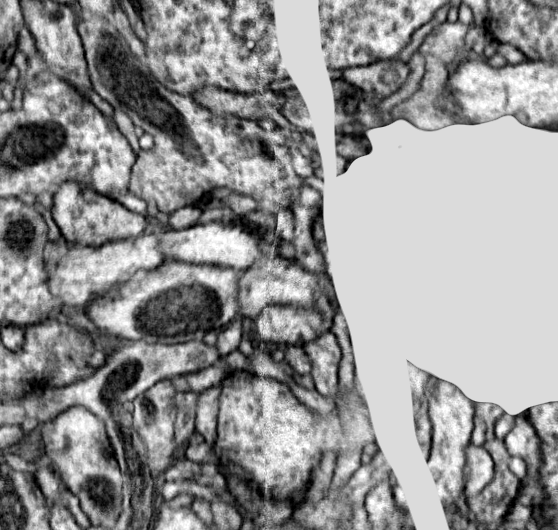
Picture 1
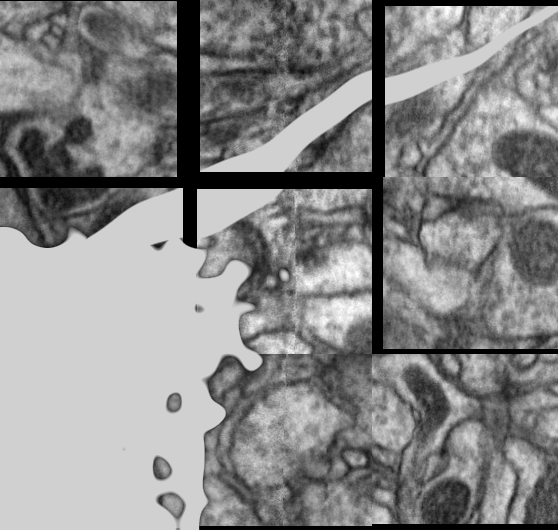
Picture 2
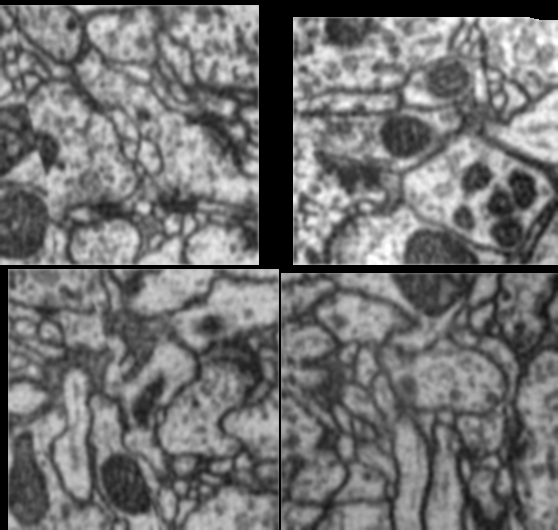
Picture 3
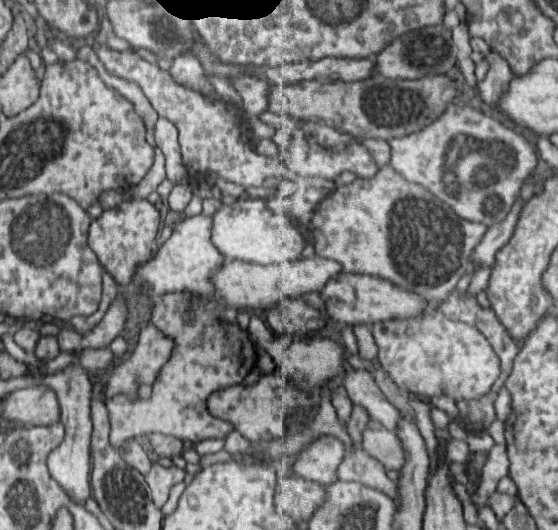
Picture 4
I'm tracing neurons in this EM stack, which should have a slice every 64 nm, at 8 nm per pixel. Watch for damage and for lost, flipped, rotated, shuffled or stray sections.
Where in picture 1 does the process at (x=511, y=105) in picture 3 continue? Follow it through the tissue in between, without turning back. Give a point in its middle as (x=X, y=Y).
(x=513, y=56)

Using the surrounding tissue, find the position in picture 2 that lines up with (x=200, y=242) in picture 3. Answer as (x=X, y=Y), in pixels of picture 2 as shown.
(x=358, y=252)

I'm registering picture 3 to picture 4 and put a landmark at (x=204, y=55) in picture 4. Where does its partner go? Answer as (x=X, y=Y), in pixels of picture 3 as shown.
(x=187, y=73)

